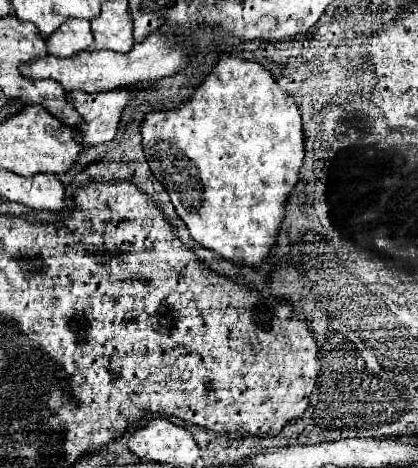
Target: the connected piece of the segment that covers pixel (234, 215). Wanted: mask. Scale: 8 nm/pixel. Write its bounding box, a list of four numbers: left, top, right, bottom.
[142,54,304,266]

